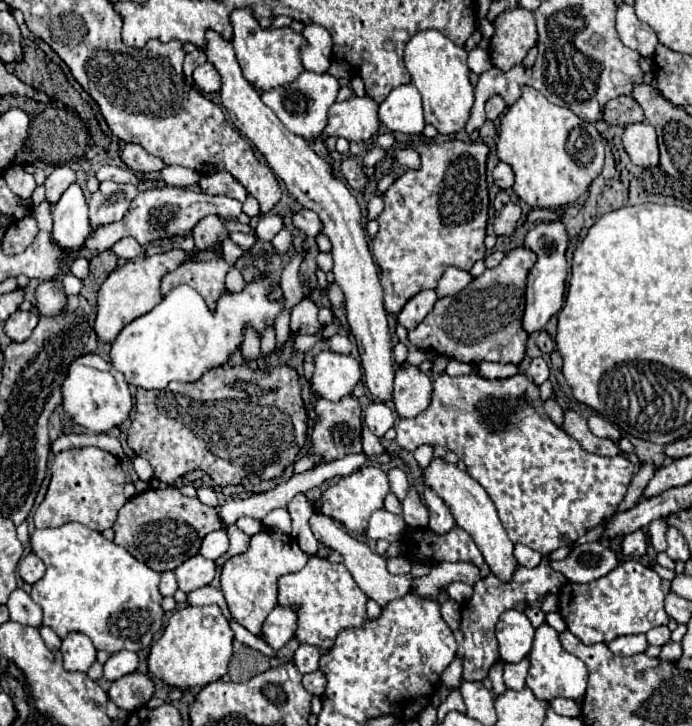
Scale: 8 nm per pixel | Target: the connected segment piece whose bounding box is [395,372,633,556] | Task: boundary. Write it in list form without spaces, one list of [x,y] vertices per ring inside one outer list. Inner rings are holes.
[[[443,372],[433,380],[433,400],[429,408],[415,418],[399,420],[395,429],[395,442],[409,452],[421,444],[433,446],[433,438],[443,438],[447,450],[455,452],[459,460],[465,462],[467,474],[479,482],[493,500],[511,542],[525,544],[543,556],[573,544],[591,528],[613,516],[633,478],[633,464],[623,454],[609,458],[585,452],[575,438],[555,426],[543,410],[539,386],[527,374],[515,374],[505,380],[487,380],[477,374],[453,378]]]

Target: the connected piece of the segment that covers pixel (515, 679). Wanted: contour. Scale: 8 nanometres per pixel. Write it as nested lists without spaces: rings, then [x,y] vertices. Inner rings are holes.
[[[523,658],[517,664],[505,664],[505,684],[511,690],[523,690],[525,688],[525,678],[529,670],[529,658]]]

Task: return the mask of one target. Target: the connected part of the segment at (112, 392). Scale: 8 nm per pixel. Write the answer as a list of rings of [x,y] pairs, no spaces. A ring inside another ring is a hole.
[[[97,354],[79,356],[69,364],[67,378],[61,386],[61,392],[63,392],[61,404],[65,408],[67,418],[73,424],[97,434],[109,432],[111,428],[123,424],[129,418],[129,412],[133,408],[133,398],[123,374]]]

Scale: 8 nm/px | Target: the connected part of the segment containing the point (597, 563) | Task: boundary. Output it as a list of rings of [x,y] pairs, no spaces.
[[[585,542],[571,550],[565,560],[549,560],[549,566],[561,572],[569,582],[587,584],[611,572],[619,564],[617,552],[601,542]]]

